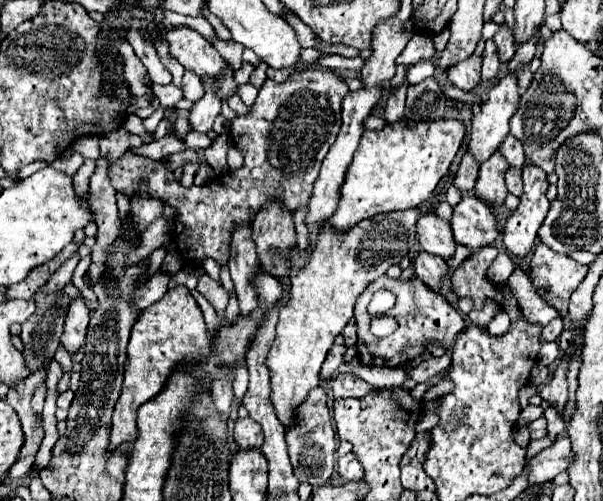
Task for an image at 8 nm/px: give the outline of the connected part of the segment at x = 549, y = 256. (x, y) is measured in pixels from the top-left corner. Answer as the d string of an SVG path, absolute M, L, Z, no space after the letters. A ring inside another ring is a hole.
M539 243L533 251L533 257L531 257L531 271L529 271L529 279L537 291L537 295L549 303L551 307L555 307L559 311L559 317L553 319L549 325L543 327L541 331L541 343L547 343L547 341L555 341L559 337L559 333L563 331L563 319L567 315L567 305L569 305L569 297L571 293L577 289L577 285L581 283L581 279L585 279L587 275L587 265L581 265L577 263L575 259L567 257L567 255L559 255L551 249L547 249L543 243Z

